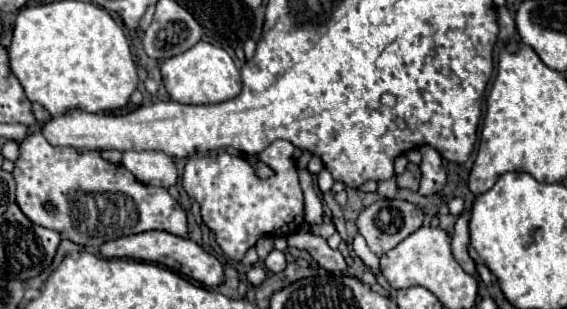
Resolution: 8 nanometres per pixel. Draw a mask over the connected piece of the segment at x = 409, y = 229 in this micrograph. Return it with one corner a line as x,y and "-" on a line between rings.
381,199
365,207
357,217
357,231
365,237
369,249
381,257
417,231
423,223
423,211
399,199

